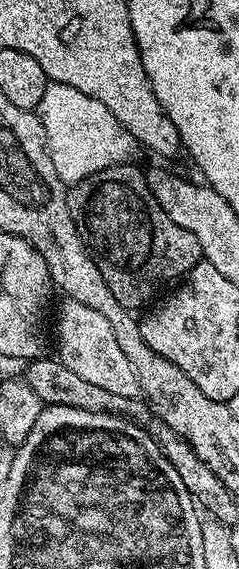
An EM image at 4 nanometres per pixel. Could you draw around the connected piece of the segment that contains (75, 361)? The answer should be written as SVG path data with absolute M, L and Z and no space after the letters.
M69 300L63 303L58 310L58 361L72 368L76 376L89 380L108 392L116 392L116 396L139 397L138 377L116 340L116 332L112 332L112 324L108 324L100 312L88 308L88 304Z

